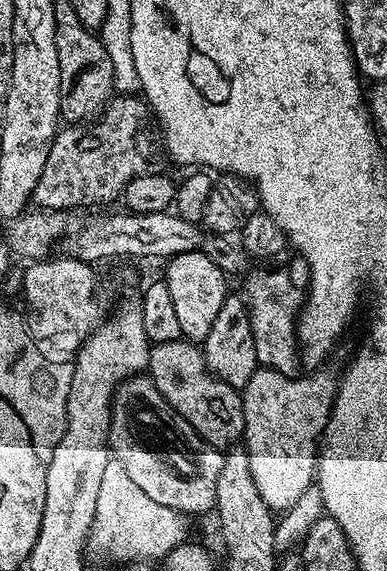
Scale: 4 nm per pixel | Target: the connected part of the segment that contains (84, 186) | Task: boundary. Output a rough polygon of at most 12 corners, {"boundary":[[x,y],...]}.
{"boundary":[[117,94],[53,137],[38,209],[109,204],[154,171],[155,120]]}

